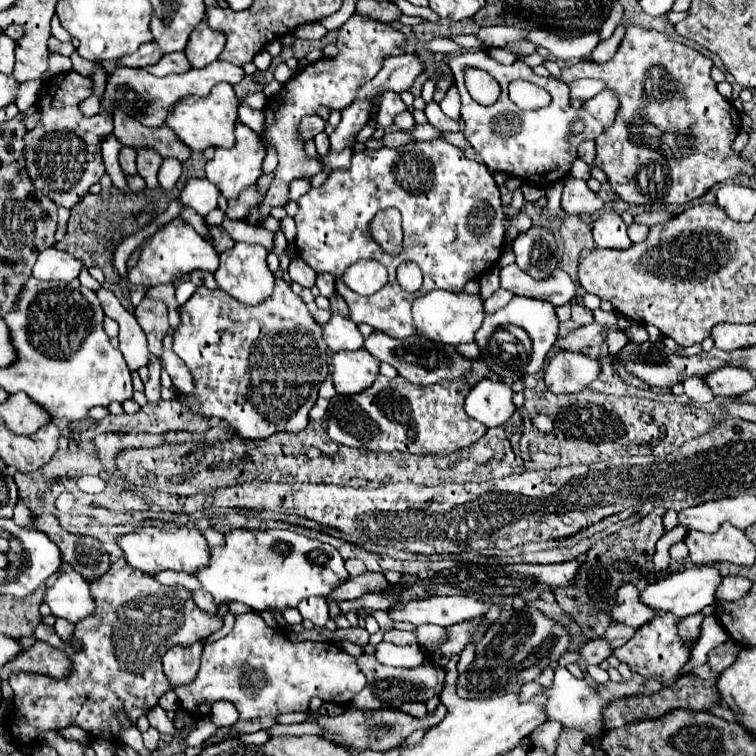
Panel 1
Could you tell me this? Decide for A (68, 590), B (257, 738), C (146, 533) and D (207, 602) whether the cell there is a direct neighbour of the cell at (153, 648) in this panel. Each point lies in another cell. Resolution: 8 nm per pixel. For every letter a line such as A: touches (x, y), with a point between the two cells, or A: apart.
A: touches (95, 605)
B: apart
C: touches (137, 568)
D: touches (199, 607)

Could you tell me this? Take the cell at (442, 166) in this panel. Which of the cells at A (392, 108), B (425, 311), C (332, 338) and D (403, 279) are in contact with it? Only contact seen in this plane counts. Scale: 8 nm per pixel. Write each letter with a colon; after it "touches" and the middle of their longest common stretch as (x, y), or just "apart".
A: apart
B: touches (421, 296)
C: touches (353, 321)
D: touches (398, 282)

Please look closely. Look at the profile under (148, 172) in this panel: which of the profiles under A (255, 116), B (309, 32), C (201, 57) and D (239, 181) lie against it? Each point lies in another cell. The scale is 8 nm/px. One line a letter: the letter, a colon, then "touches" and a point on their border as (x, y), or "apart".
A: apart
B: apart
C: apart
D: apart

